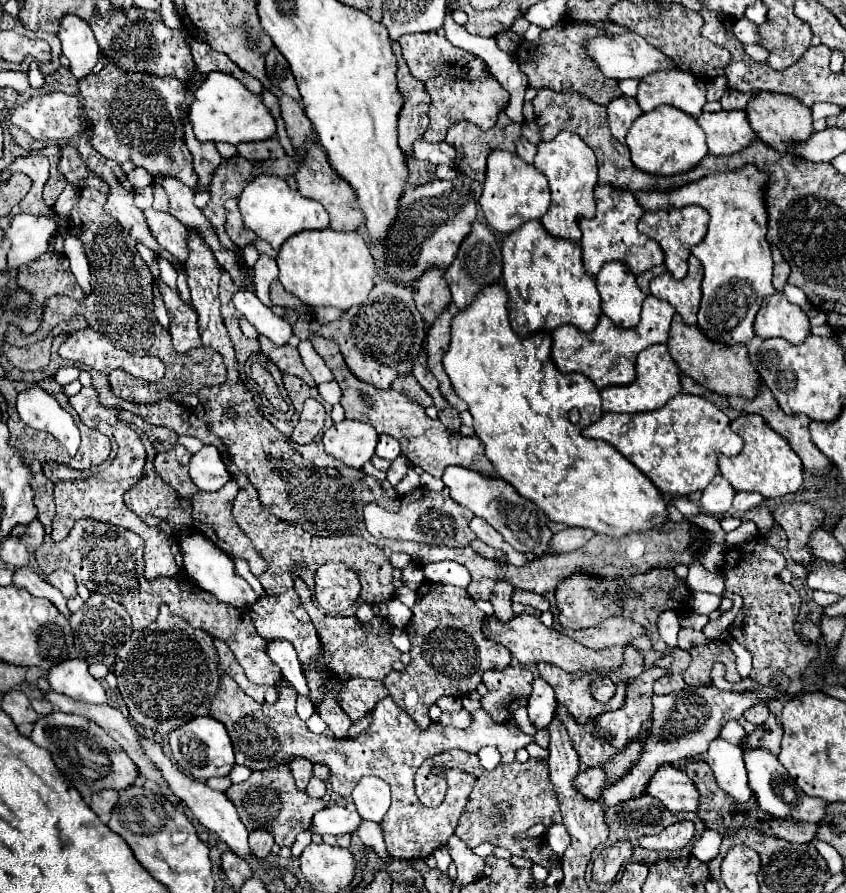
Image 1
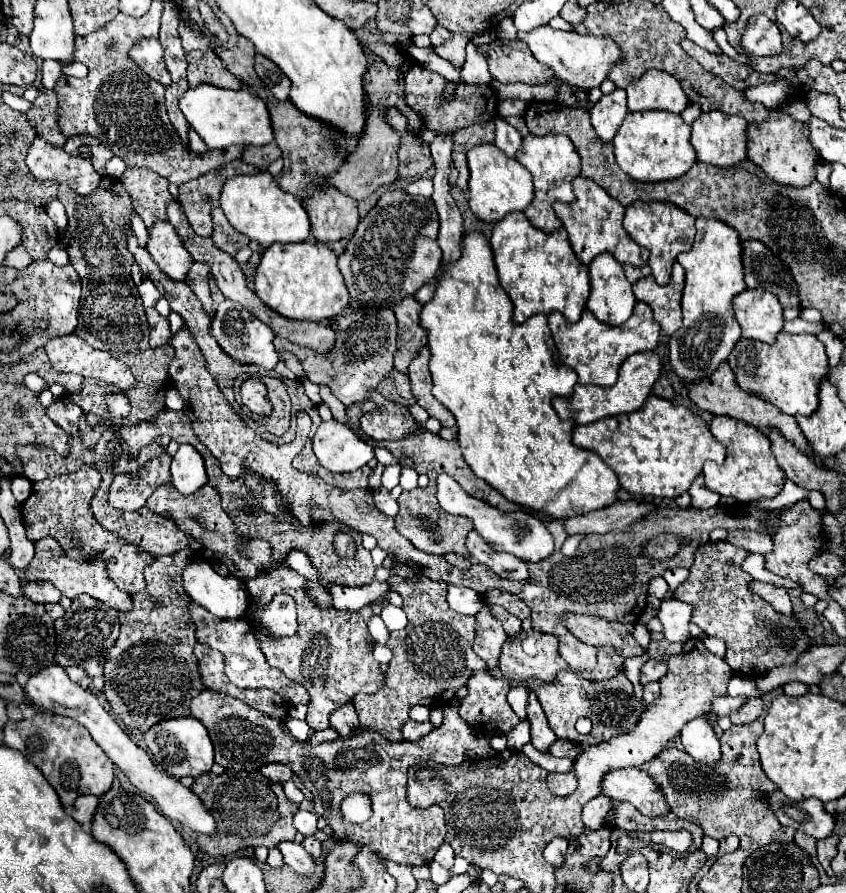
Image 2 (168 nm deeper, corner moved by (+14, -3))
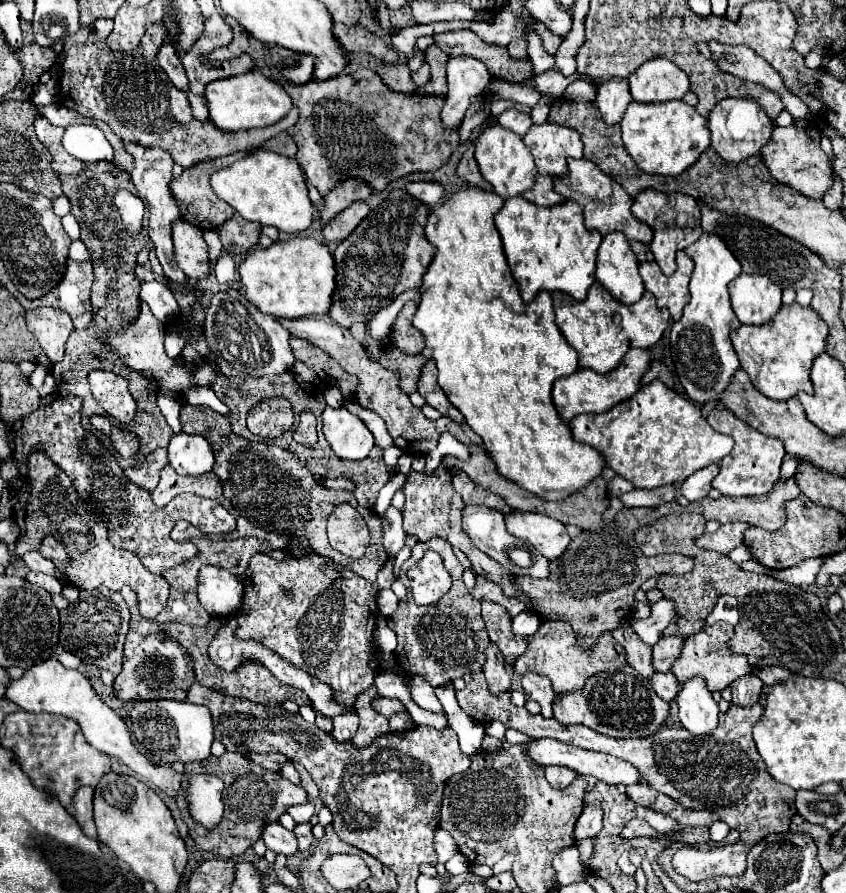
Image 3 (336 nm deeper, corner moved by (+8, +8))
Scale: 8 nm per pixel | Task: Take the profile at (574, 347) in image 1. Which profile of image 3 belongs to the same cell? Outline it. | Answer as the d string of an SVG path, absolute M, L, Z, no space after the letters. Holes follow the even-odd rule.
M599 282L589 288L587 298L581 302L563 292L553 292L551 296L555 308L555 324L559 326L565 340L577 350L579 366L591 368L599 374L607 374L619 366L629 348L651 348L657 344L669 326L669 312L655 306L655 296L651 296L651 292L645 292L643 298L633 306L625 306L615 300L609 292L605 292L605 288L601 288Z

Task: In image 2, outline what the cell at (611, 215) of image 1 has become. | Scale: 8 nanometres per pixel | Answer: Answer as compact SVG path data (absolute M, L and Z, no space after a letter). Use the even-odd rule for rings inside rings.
M577 177L573 181L573 193L577 197L575 203L553 203L553 209L557 217L563 221L563 227L569 233L569 243L577 255L577 259L583 265L589 265L597 255L611 253L621 265L633 265L643 267L649 261L649 251L641 245L637 245L627 231L623 229L623 213L625 207L613 199L609 193L605 193L597 183L593 183L587 177Z

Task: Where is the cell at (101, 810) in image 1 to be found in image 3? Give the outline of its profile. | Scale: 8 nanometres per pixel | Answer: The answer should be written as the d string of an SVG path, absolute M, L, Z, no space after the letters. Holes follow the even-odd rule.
M83 786L79 788L79 792L75 792L73 796L73 818L77 820L79 826L83 826L87 820L93 818L93 788L91 786Z

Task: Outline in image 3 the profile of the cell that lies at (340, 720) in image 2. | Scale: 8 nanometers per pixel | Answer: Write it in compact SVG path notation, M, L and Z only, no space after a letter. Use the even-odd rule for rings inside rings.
M347 712L347 714L335 716L333 718L333 732L331 732L331 736L337 742L349 742L355 736L357 726L359 726L359 716L355 712Z

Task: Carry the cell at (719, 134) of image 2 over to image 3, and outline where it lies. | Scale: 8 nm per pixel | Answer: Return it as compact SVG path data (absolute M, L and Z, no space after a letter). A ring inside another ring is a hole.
M725 98L721 100L709 116L709 130L711 130L711 148L727 162L741 162L753 154L757 154L771 138L773 122L751 98Z

